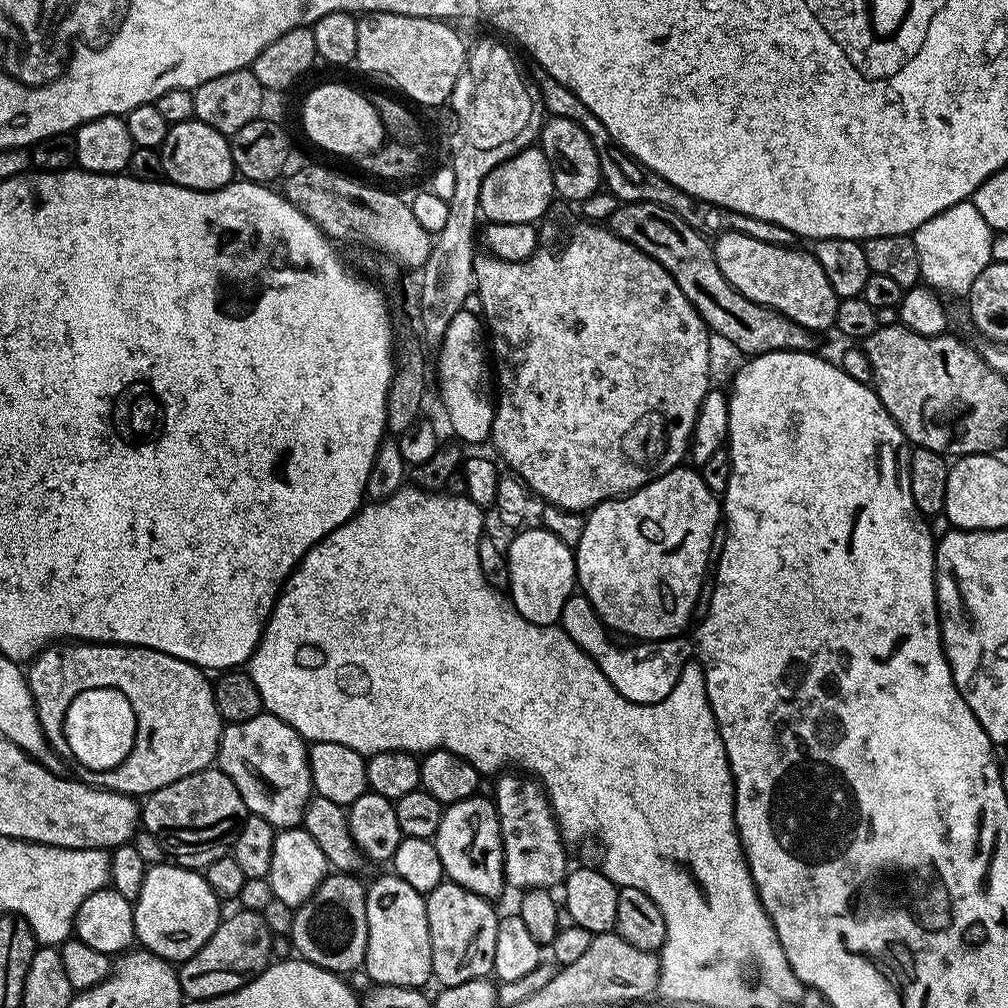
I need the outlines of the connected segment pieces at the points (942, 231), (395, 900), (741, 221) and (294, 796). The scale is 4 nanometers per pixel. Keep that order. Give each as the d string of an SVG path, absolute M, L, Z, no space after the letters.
M971 199L934 214L922 222L922 226L918 226L914 233L923 283L941 294L968 293L970 286L974 286L974 278L978 278L978 274L982 274L982 270L993 263L993 237L992 227L986 218L982 218L982 214L978 214L978 206L974 206Z
M395 874L380 876L366 891L366 926L368 941L364 955L363 971L368 971L373 985L402 986L403 988L425 987L432 975L432 947L430 926L426 918L426 900L421 892L414 890Z
M544 76L542 82L544 82L545 113L548 116L570 118L574 122L578 122L578 126L582 126L582 130L586 130L590 142L594 142L596 147L603 187L616 196L620 202L625 204L654 202L658 206L666 206L674 214L678 214L682 218L682 222L686 222L694 231L708 238L715 238L722 232L737 232L738 234L747 234L749 238L758 238L758 242L770 242L783 248L793 247L797 243L798 238L793 232L774 222L766 222L762 218L754 218L750 214L742 214L729 208L719 208L717 204L701 203L698 206L697 201L688 193L676 188L657 172L651 172L640 161L633 160L623 148L617 146L612 135L606 130L606 126L602 126L602 122L598 122L598 118L594 118L591 110L569 88L562 86L562 82L558 82L552 76Z
M261 714L246 722L225 723L220 733L220 748L216 751L216 760L220 771L238 786L242 802L246 802L249 813L266 818L277 830L295 828L303 821L304 808L314 795L312 775L308 765L308 749L303 736L298 735L291 726L276 716Z

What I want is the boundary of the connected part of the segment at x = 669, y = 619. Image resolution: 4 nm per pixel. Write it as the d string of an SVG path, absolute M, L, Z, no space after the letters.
M695 467L672 468L669 472L664 472L660 477L649 479L648 483L643 484L636 492L629 492L627 496L618 496L614 500L604 500L597 504L584 516L584 529L582 538L574 545L574 555L576 557L576 584L582 595L594 606L594 610L600 615L600 620L606 629L613 633L621 632L622 635L634 637L640 642L656 640L666 640L672 637L679 637L687 626L688 619L692 616L692 611L696 608L696 599L700 596L700 587L704 584L704 575L709 575L710 561L714 556L714 545L718 540L716 527L722 524L722 504L718 499L717 493L710 491L706 482L700 476Z

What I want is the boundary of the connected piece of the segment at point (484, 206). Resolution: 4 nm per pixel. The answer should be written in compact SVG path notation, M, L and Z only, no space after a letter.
M538 146L528 147L519 149L512 158L500 163L483 180L479 204L481 215L487 217L489 223L535 223L554 201L556 195L549 160Z

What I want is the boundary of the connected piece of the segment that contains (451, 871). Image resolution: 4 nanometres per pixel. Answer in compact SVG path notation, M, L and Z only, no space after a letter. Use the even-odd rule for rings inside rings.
M477 794L462 802L447 805L442 822L436 831L434 843L438 850L438 858L442 858L444 875L451 883L485 898L493 898L492 896L505 890L503 840L499 828L499 815L496 812L495 803L489 797L487 800L483 794Z

